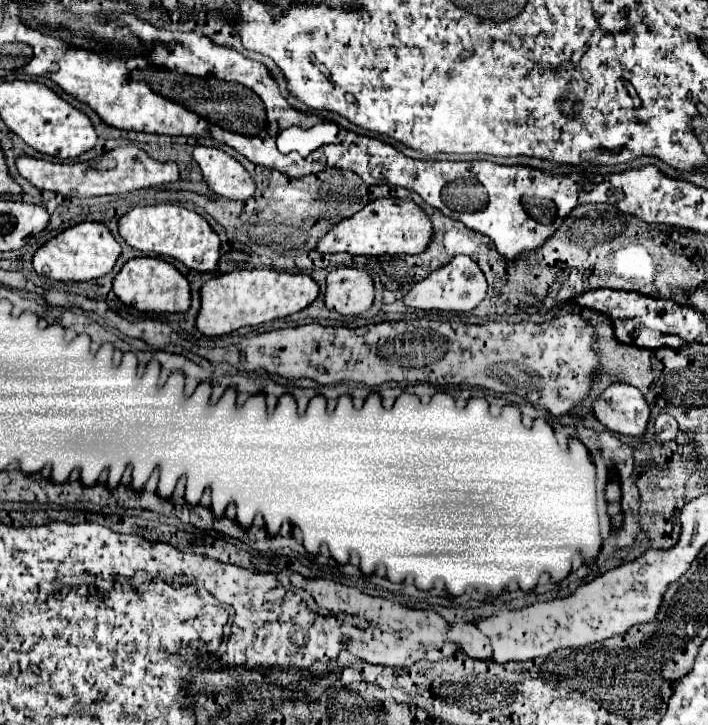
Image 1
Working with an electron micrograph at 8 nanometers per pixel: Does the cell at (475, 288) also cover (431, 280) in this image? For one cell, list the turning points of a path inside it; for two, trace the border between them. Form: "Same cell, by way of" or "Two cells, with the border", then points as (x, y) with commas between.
Same cell, by way of (471, 287), (442, 302)

